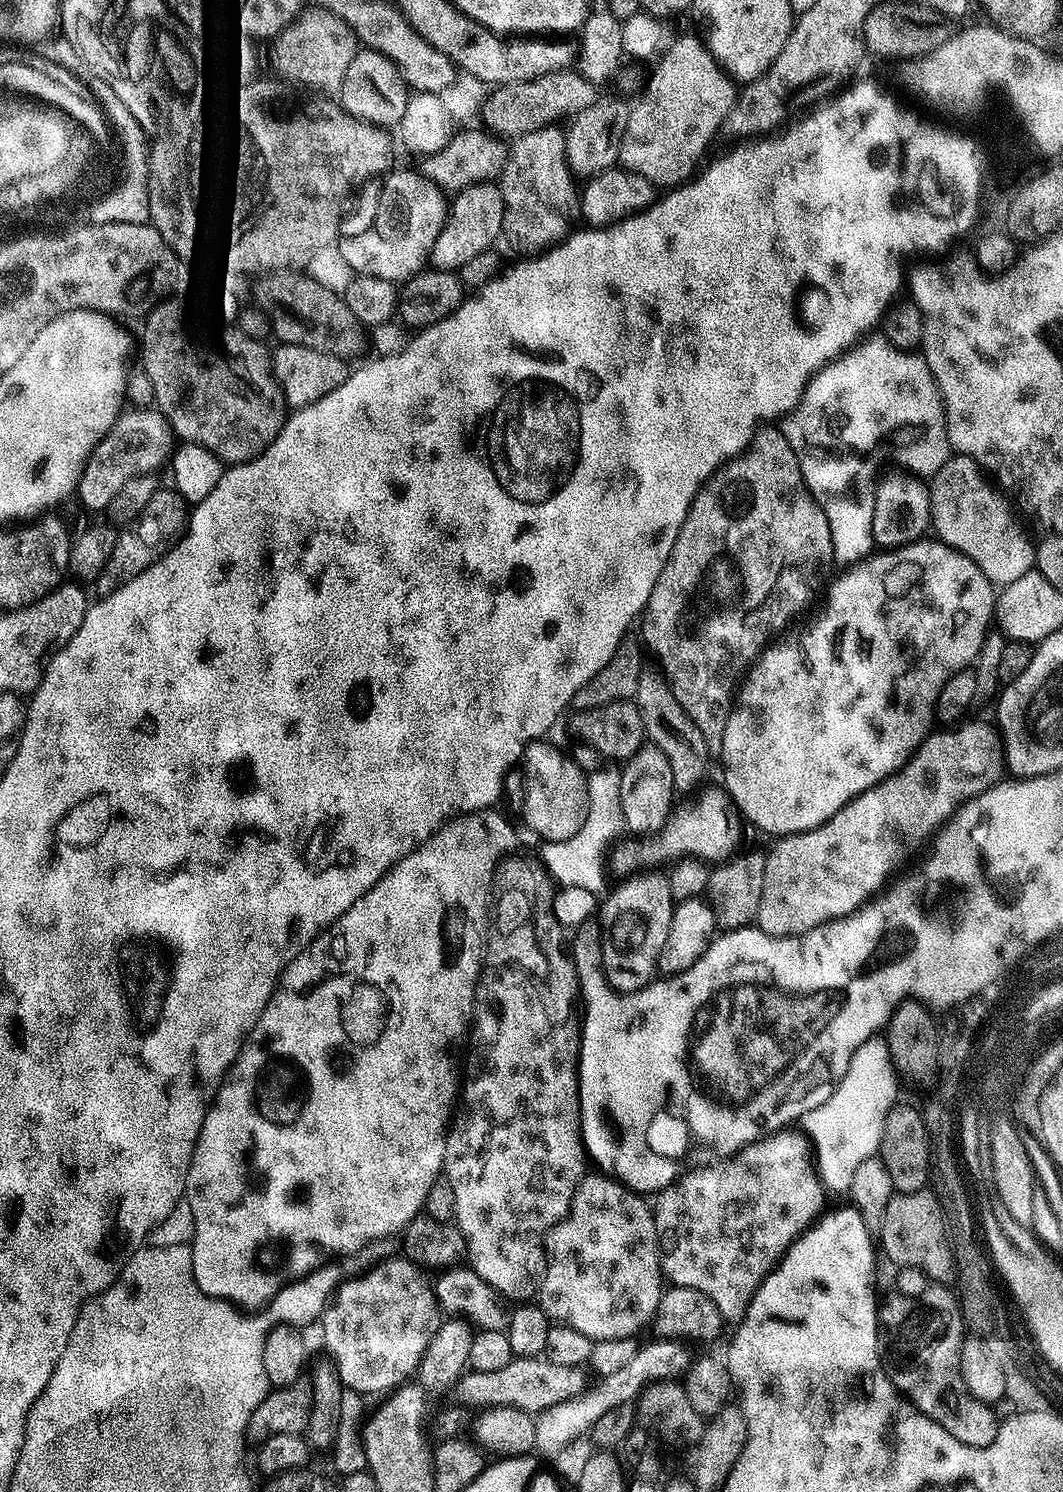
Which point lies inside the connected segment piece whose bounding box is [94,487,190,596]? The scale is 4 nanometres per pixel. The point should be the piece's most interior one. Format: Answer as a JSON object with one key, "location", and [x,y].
{"location":[140,543]}

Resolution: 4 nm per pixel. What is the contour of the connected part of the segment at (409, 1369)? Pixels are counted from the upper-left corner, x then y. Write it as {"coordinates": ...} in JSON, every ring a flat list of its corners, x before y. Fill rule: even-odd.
{"coordinates":[[389,1258,367,1272,345,1279,337,1288,324,1310,322,1325,327,1355,336,1365,345,1389,388,1394,417,1375,426,1346,430,1346,430,1338,434,1338,442,1323,442,1309,436,1302,433,1285,423,1275,427,1276,420,1265,407,1258]]}

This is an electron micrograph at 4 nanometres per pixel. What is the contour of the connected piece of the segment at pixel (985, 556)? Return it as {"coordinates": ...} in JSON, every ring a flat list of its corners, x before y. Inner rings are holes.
{"coordinates":[[956,454,949,458,931,477,930,495,931,527,934,532,936,528,935,535,943,543,970,558,970,562,974,562,974,566,978,566,978,570,982,570,982,574,986,574,993,585,1009,584,1022,578,1022,574,1033,571,1037,545,1016,521,1017,513,1008,509,1009,501,993,487,980,465,970,457]]}

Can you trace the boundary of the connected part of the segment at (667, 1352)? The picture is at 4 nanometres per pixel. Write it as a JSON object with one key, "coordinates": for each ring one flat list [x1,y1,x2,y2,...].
{"coordinates":[[653,1339,653,1344,641,1343,637,1347,634,1358,628,1365,622,1366,618,1374,599,1377,593,1386,585,1387,581,1396,575,1396,564,1402,558,1402,556,1406,550,1406,545,1412,535,1417,536,1422,536,1446,537,1453,542,1452,546,1456,556,1456,567,1444,578,1439,580,1435,591,1433,594,1422,606,1414,611,1408,623,1408,631,1405,639,1397,645,1386,655,1381,665,1381,667,1378,676,1378,687,1369,690,1363,690,1355,683,1343,679,1340]]}

